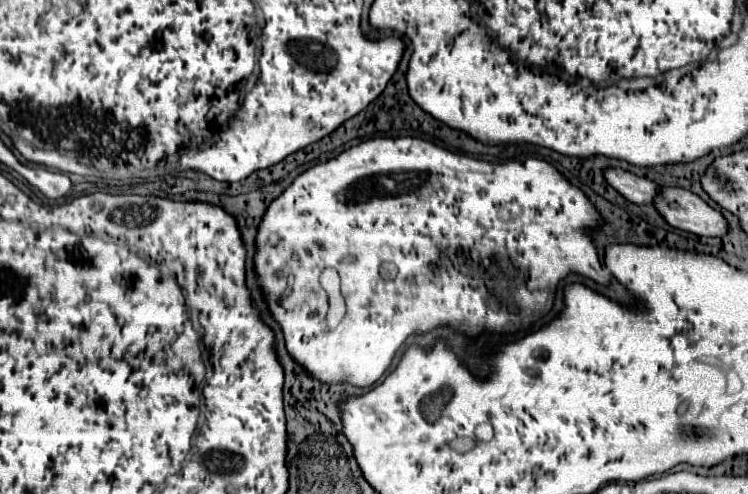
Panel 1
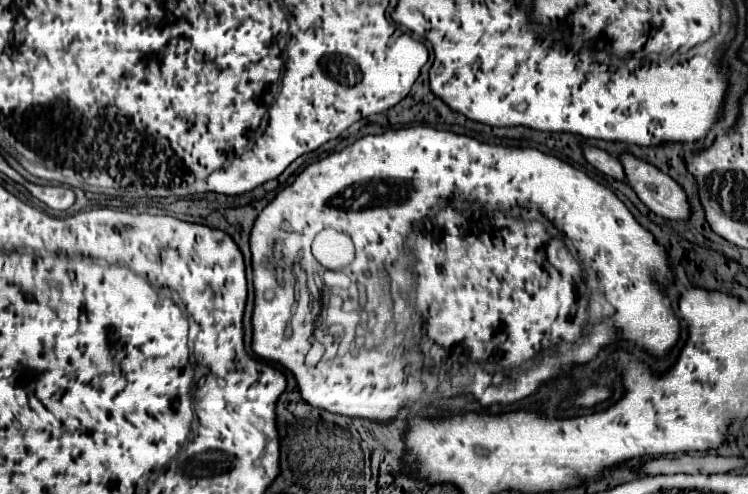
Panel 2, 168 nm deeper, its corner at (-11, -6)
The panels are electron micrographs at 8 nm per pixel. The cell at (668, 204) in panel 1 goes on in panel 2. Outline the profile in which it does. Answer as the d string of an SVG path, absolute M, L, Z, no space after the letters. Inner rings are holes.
M622 152L618 160L624 166L626 182L654 214L672 220L690 216L690 204L684 190L668 174L628 152Z

